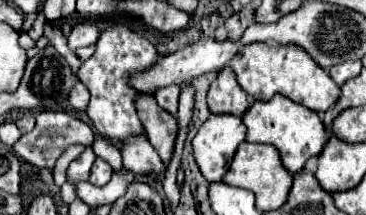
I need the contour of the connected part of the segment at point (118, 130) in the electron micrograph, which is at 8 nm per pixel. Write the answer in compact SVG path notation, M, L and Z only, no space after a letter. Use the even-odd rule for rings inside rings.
M110 25L100 33L94 55L86 59L78 69L80 81L90 89L92 95L86 115L90 117L98 135L110 139L116 145L122 145L134 135L146 137L144 125L140 125L140 119L136 115L136 95L140 95L140 91L130 87L130 77L134 73L150 69L156 61L158 61L156 47L142 35L134 33L130 27Z

